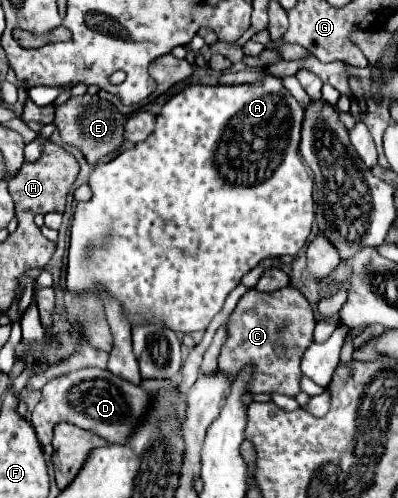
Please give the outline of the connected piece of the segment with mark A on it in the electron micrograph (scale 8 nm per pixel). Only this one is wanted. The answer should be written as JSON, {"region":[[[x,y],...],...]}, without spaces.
{"region":[[[265,77],[253,85],[191,85],[181,93],[173,95],[157,115],[155,131],[135,147],[123,151],[119,157],[105,165],[95,165],[89,175],[89,187],[93,197],[85,203],[77,203],[75,217],[71,225],[71,245],[69,245],[69,263],[67,263],[67,291],[75,297],[95,295],[101,299],[101,289],[107,291],[111,299],[117,299],[123,307],[123,315],[131,325],[151,323],[169,327],[181,333],[203,331],[211,319],[221,311],[225,297],[239,285],[241,277],[251,271],[261,259],[275,255],[295,255],[307,241],[311,225],[315,219],[315,207],[311,199],[313,177],[309,175],[301,155],[299,155],[299,131],[303,121],[303,109],[281,87],[281,79]]]}

